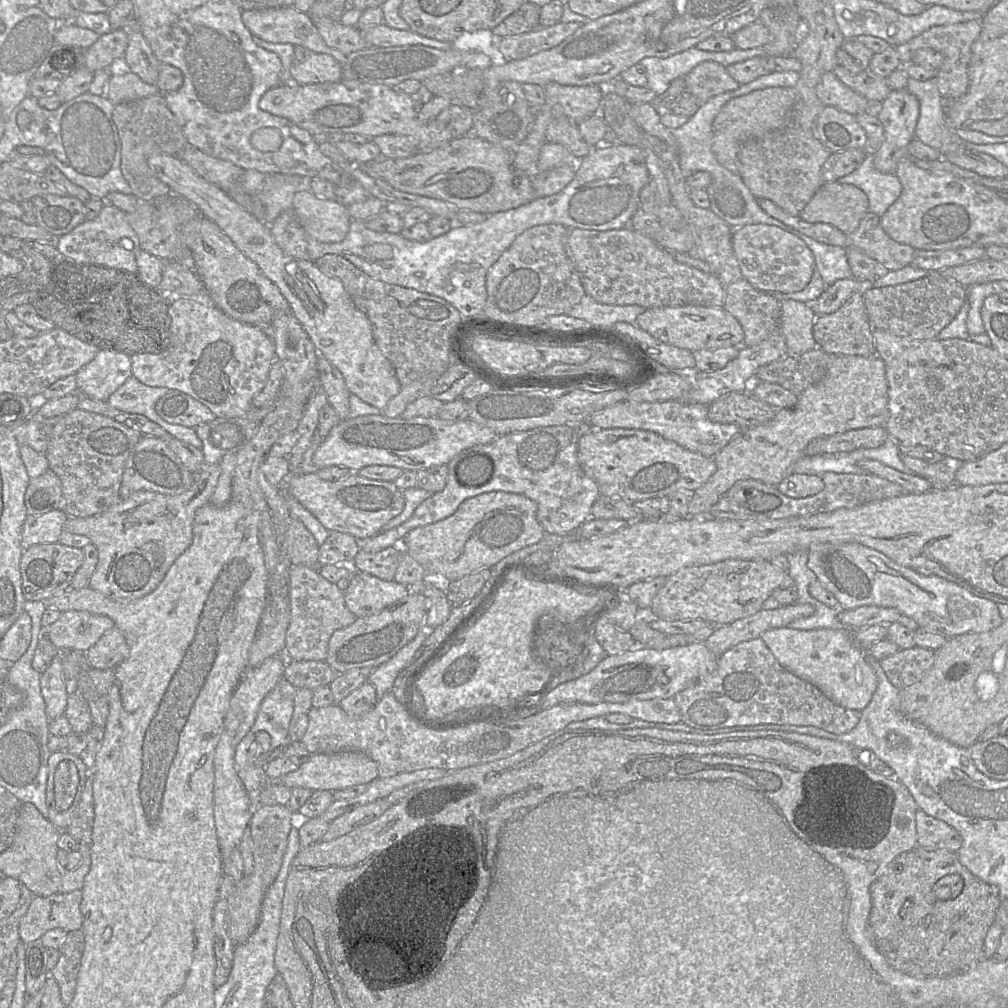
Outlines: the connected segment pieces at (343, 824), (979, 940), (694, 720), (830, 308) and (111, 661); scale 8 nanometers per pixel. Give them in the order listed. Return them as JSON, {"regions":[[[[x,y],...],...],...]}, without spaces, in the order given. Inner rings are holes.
{"regions":[[[[386,799],[373,803],[355,805],[341,816],[330,822],[330,826],[322,838],[329,841],[343,836],[354,829],[366,825],[379,818],[392,804]]],[[[916,846],[897,856],[883,874],[870,888],[872,909],[869,915],[869,935],[874,946],[882,953],[895,969],[916,977],[947,977],[963,972],[984,957],[984,940],[990,926],[995,922],[997,911],[1002,902],[999,888],[988,884],[972,874],[959,860],[958,853],[946,849],[927,850]]],[[[761,637],[731,647],[717,659],[713,671],[704,675],[691,687],[676,693],[673,698],[680,709],[681,722],[700,731],[759,724],[790,724],[815,726],[834,734],[841,734],[853,729],[861,715],[861,711],[835,704],[817,687],[782,667]]],[[[853,277],[840,279],[827,286],[821,296],[810,305],[817,316],[830,314],[838,310],[855,292],[861,292],[863,295],[862,282]]],[[[113,628],[103,635],[85,653],[86,662],[95,669],[114,669],[129,655],[129,646],[123,633]]]]}

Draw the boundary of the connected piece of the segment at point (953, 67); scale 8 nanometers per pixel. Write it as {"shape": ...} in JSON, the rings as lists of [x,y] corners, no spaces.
{"shape":[[[972,19],[965,22],[932,26],[908,42],[896,46],[896,52],[901,66],[911,63],[913,53],[921,48],[932,48],[940,52],[944,61],[936,70],[937,88],[945,100],[954,100],[966,93],[969,87],[968,67],[972,54],[972,44],[978,39],[981,32],[981,20]]]}

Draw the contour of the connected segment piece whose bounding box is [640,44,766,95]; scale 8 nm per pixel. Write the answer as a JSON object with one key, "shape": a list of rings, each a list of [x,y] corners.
{"shape":[[[766,44],[752,49],[735,47],[728,52],[709,52],[693,47],[667,58],[646,57],[640,63],[646,68],[646,87],[654,91],[656,95],[661,95],[669,88],[673,80],[686,76],[702,62],[713,61],[727,67],[754,57],[765,56],[765,48]]]}

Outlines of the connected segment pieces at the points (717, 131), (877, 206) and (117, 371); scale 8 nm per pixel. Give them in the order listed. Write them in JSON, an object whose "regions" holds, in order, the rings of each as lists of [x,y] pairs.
{"regions":[[[[794,87],[755,90],[727,102],[713,122],[711,150],[716,160],[733,173],[739,173],[738,152],[743,142],[764,137],[786,125],[796,102]]],[[[867,151],[862,164],[836,182],[860,188],[868,197],[869,211],[881,217],[899,198],[902,185],[896,173],[883,173],[875,168],[873,153]]],[[[100,349],[93,363],[79,371],[77,393],[93,400],[106,401],[131,375],[131,356]]]]}

